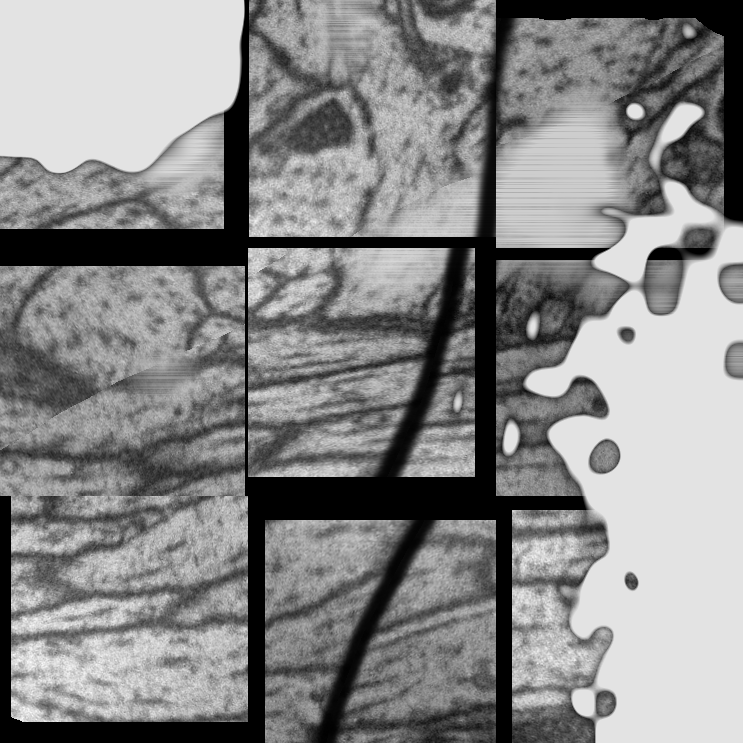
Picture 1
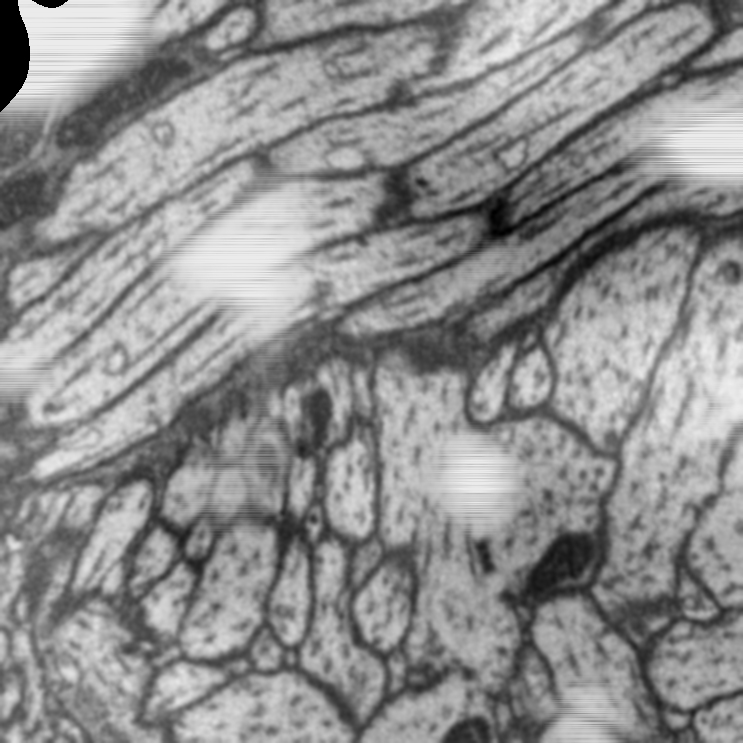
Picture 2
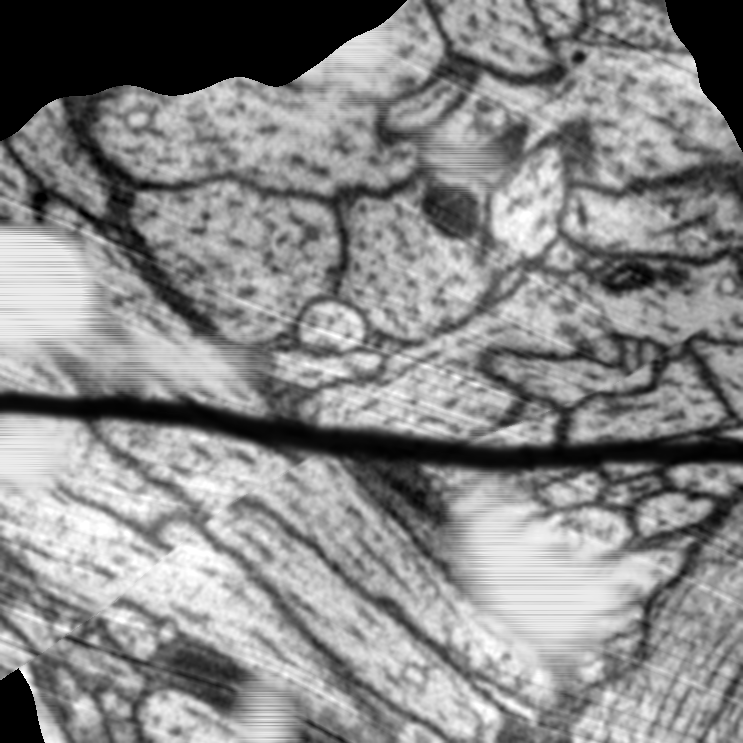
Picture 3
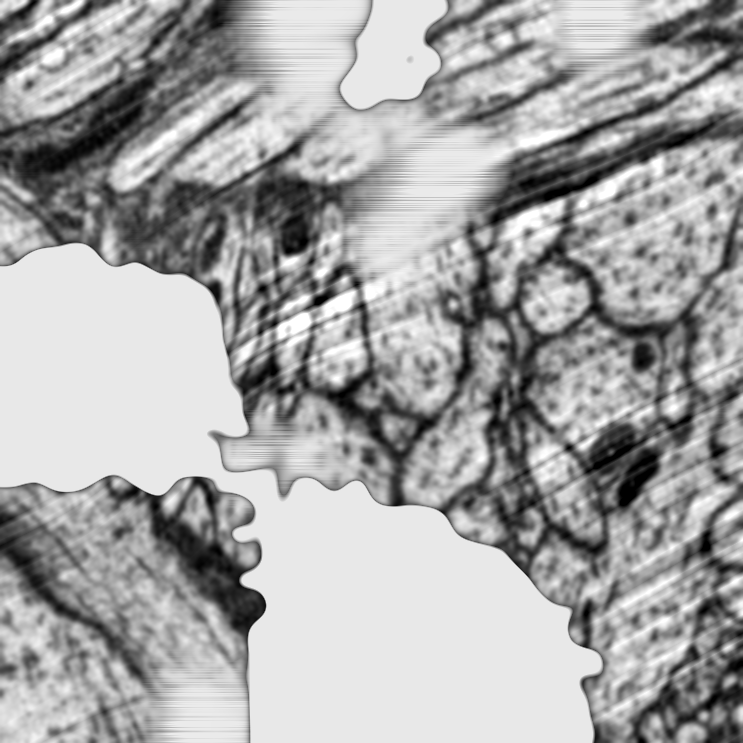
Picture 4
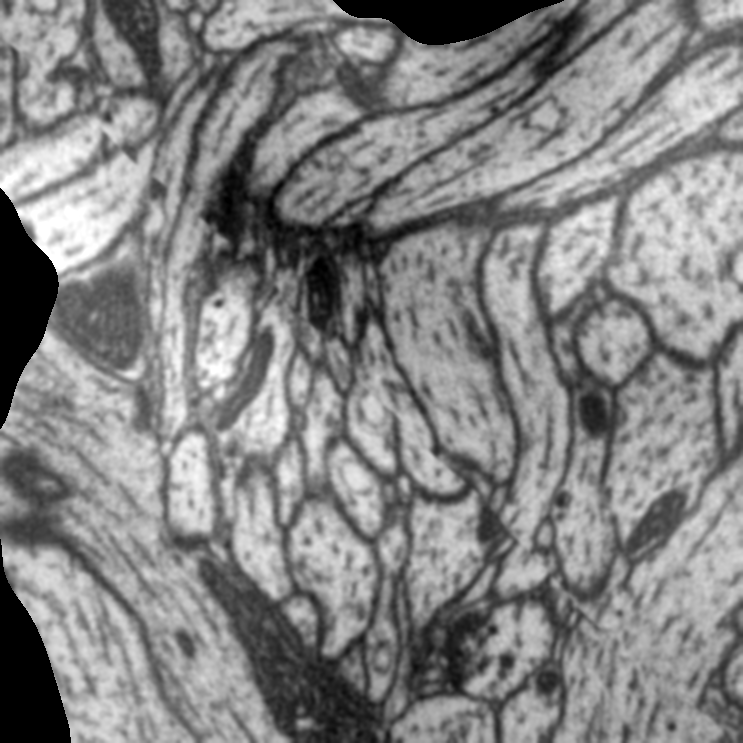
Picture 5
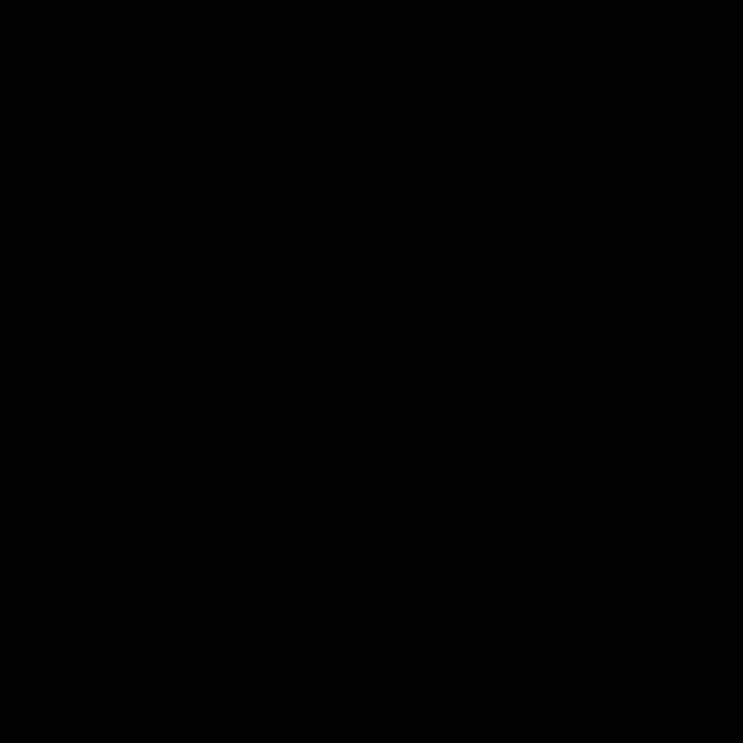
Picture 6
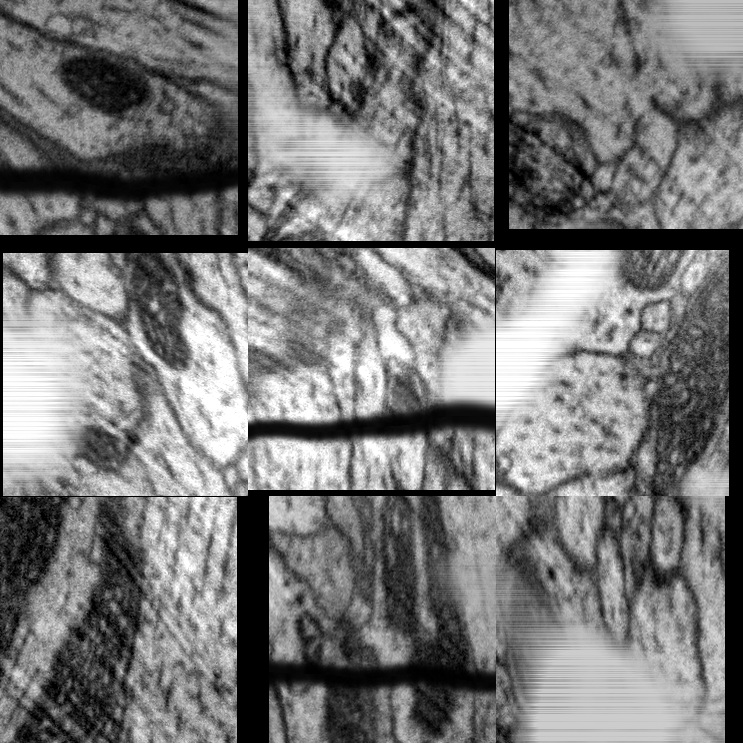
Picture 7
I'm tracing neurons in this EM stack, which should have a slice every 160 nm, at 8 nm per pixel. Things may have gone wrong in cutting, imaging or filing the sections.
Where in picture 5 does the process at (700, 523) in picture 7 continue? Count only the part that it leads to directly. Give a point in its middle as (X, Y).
(258, 550)

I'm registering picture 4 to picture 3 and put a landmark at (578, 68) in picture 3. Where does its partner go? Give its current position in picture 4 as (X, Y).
(675, 614)

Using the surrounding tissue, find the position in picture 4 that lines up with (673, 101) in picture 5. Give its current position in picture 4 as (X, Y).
(667, 52)

